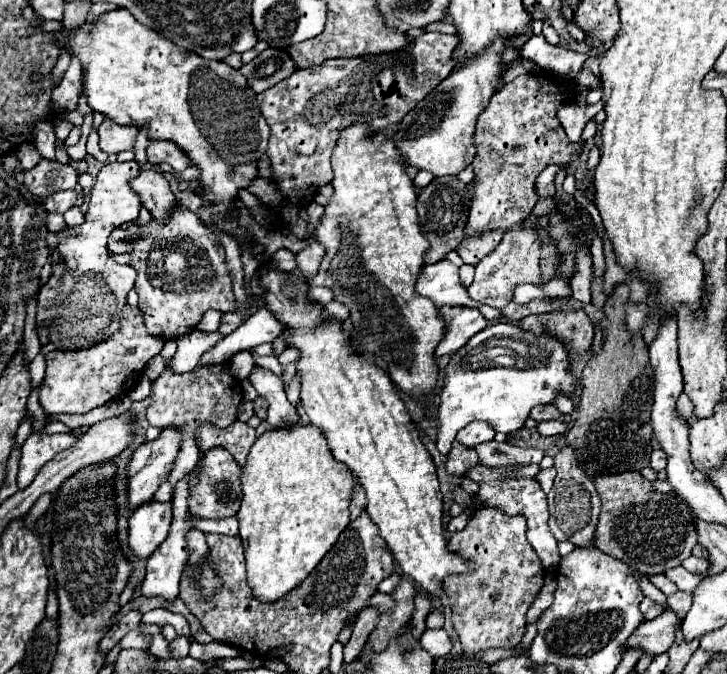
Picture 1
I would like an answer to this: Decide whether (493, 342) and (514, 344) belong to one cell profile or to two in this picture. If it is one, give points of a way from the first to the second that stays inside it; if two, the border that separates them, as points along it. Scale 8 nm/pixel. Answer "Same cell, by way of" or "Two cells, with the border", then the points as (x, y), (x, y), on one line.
Same cell, by way of (503, 342)

